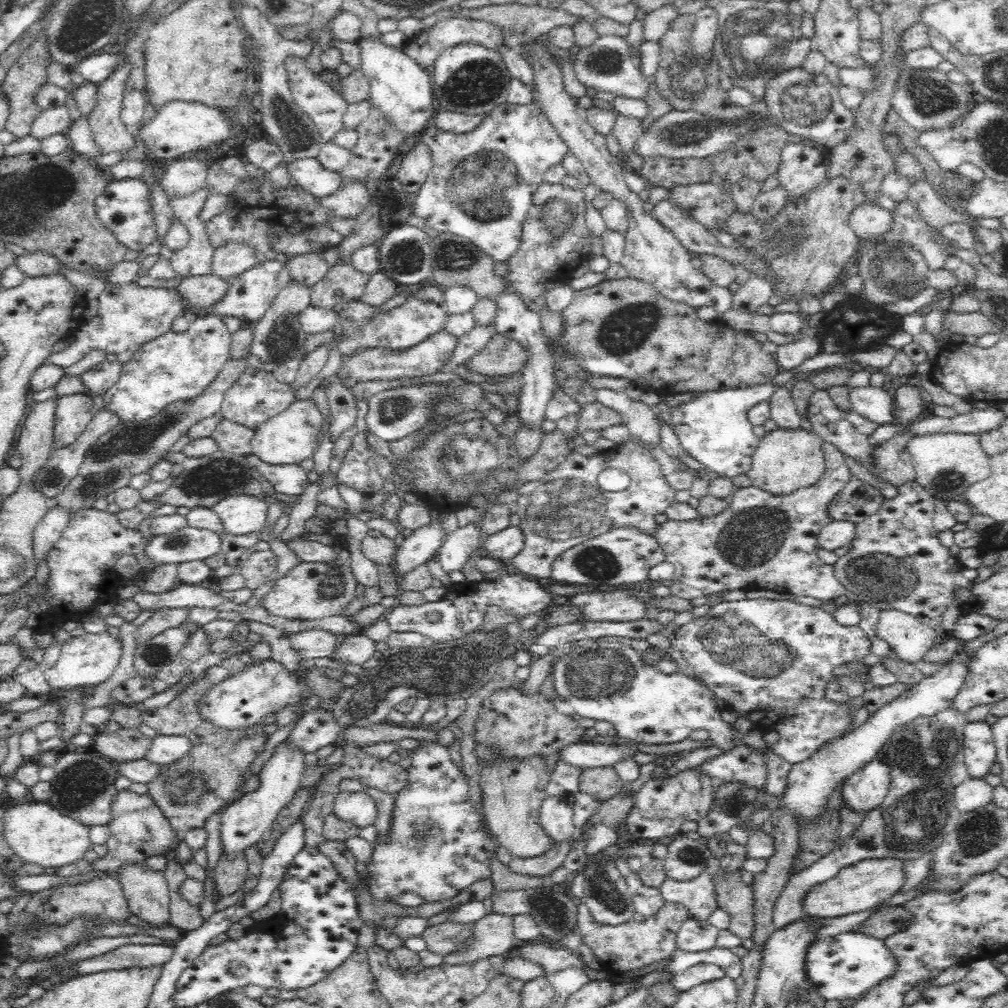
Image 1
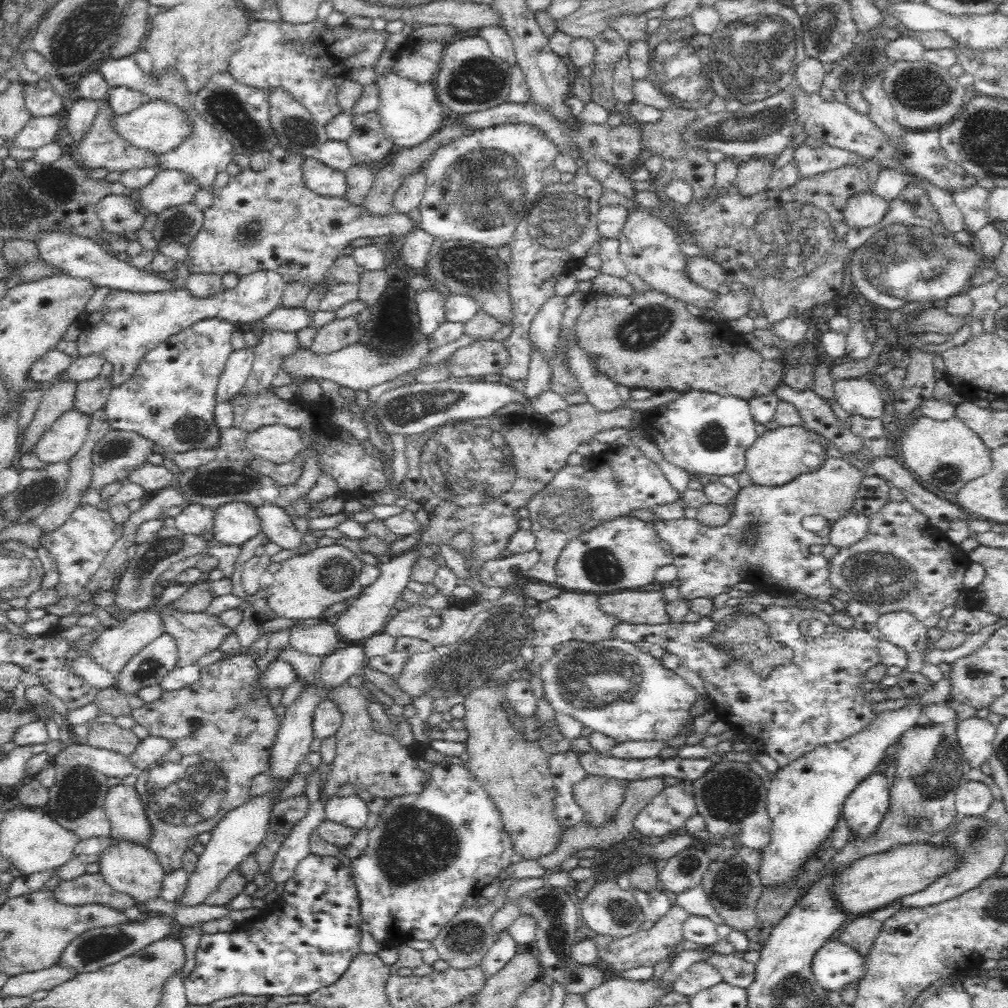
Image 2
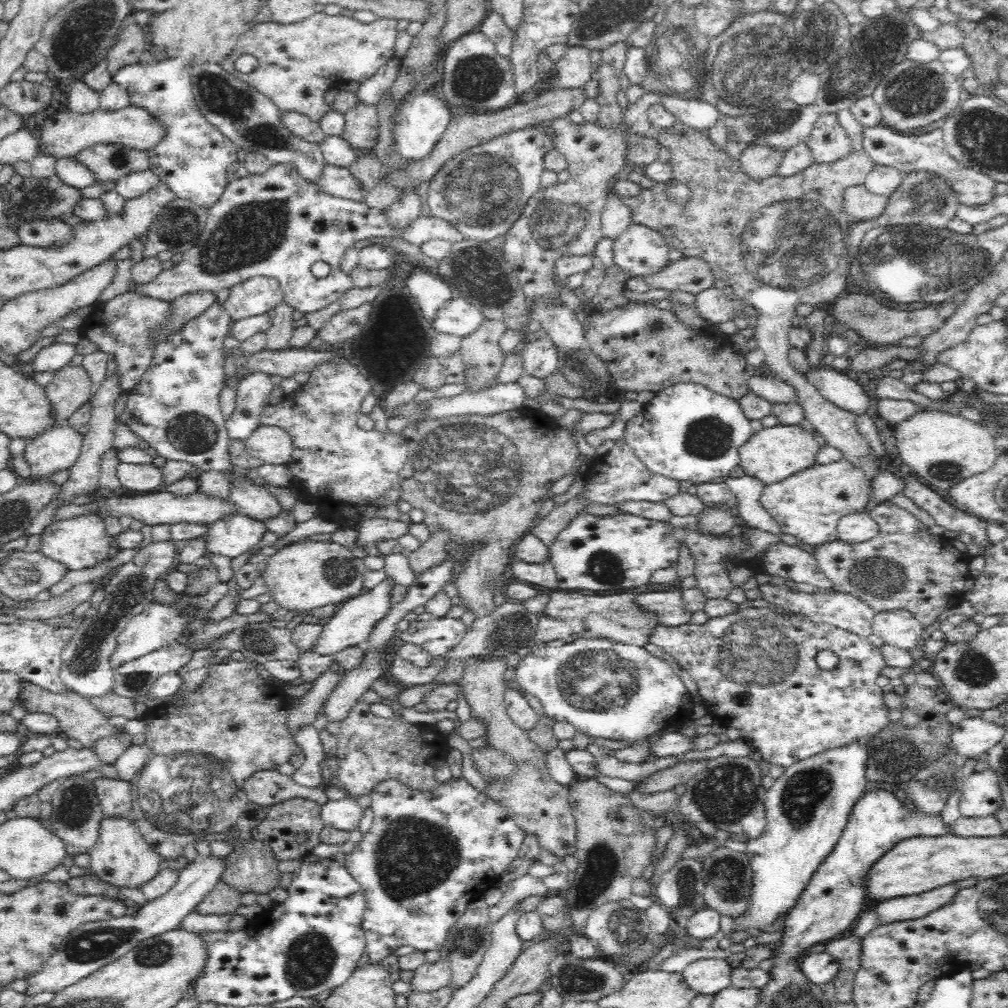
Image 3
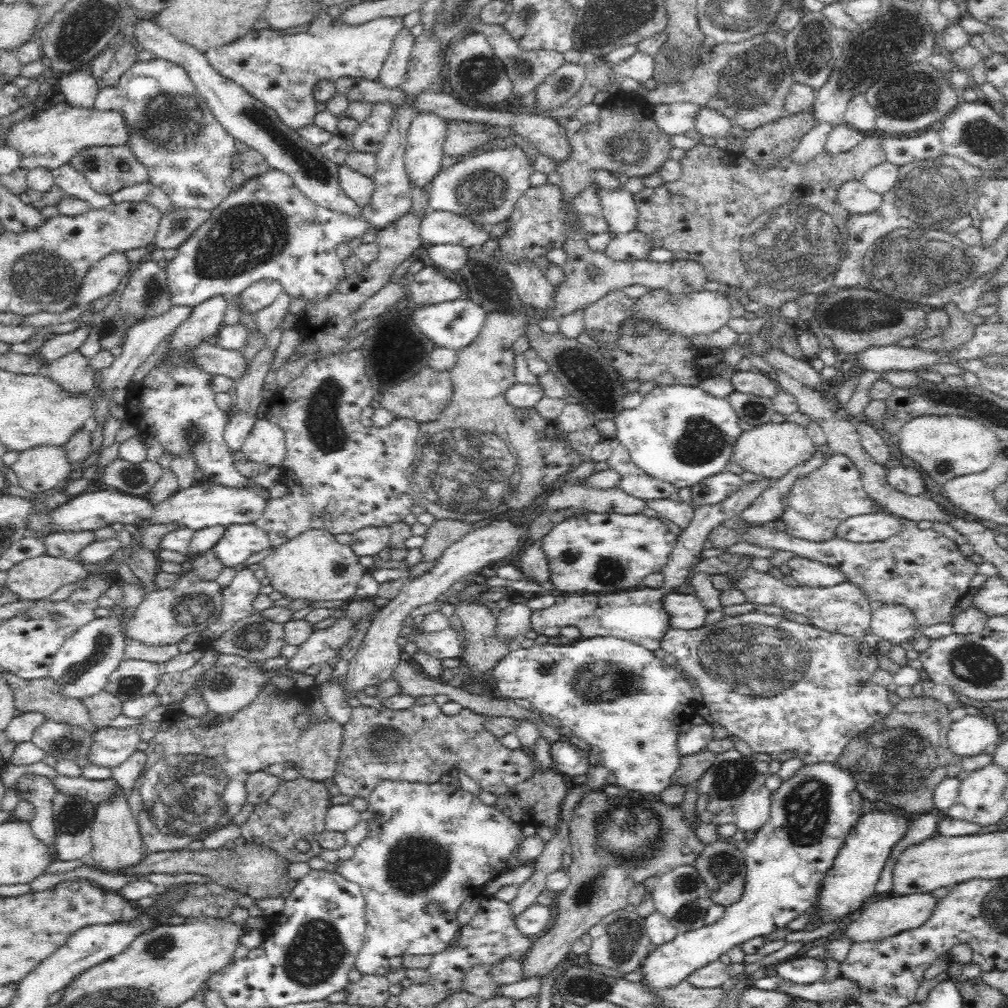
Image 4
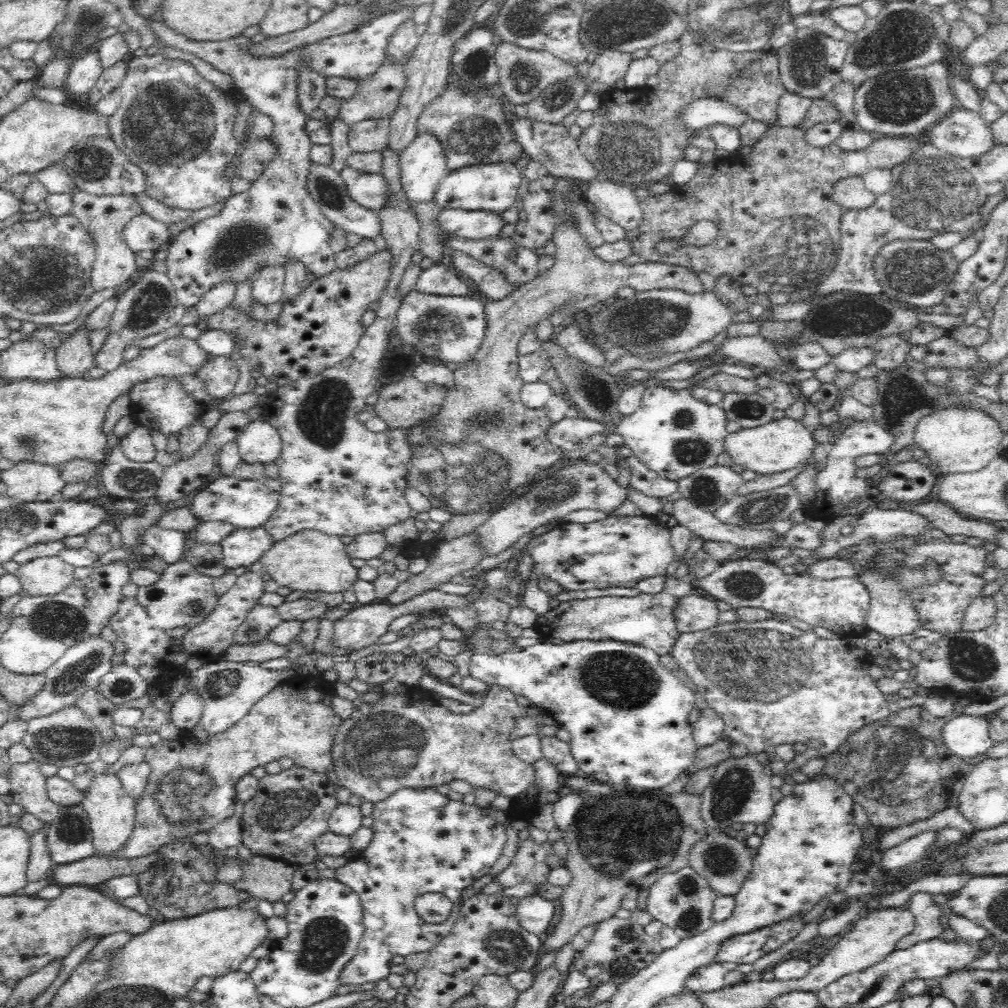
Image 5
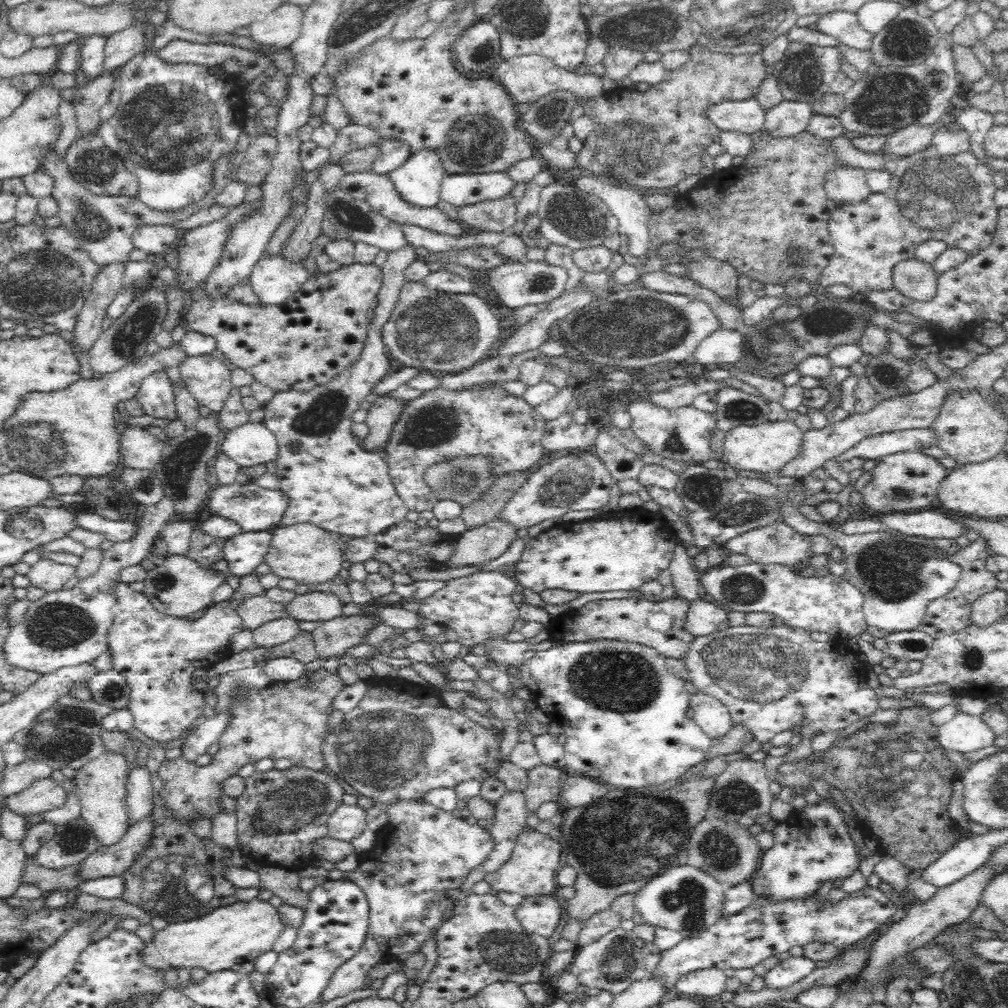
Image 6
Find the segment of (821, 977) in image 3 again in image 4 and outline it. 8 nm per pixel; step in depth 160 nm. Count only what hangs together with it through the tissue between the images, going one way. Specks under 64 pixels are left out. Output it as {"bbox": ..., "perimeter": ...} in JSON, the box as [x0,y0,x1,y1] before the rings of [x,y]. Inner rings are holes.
{"bbox":[773,957,827,984],"perimeter":[[[793,957],[773,966],[784,980],[794,984],[812,984],[818,982],[827,970],[824,961],[810,957]]]}

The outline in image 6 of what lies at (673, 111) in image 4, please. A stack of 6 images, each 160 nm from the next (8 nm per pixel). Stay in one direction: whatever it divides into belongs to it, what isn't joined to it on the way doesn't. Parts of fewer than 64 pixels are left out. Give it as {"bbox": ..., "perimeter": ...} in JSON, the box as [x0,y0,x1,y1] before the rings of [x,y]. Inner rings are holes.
{"bbox":[707,97,766,135],"perimeter":[[[750,97],[746,100],[725,100],[707,110],[707,117],[722,131],[736,131],[751,135],[763,128],[766,110]]]}

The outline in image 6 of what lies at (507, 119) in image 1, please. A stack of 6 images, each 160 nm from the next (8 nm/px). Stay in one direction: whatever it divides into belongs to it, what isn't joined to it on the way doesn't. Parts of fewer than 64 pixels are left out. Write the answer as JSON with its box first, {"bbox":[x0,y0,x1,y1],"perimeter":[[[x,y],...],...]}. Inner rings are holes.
{"bbox":[441,171,514,208],"perimeter":[[[506,171],[446,175],[441,185],[441,201],[462,208],[502,199],[514,186]]]}

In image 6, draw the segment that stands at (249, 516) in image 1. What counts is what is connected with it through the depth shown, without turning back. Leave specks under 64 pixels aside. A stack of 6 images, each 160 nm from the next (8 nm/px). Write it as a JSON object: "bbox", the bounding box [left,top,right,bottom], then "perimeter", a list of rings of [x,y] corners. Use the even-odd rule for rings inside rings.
{"bbox":[223,531,272,577],"perimeter":[[[272,531],[242,532],[226,540],[223,558],[232,574],[243,577],[255,572],[265,562],[272,538]]]}

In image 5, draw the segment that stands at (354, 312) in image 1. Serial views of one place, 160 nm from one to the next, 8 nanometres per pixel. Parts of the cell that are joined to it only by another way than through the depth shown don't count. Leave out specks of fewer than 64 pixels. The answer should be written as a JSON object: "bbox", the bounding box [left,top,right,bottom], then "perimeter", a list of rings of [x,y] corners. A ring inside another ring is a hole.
{"bbox":[414,263,470,296],"perimeter":[[[438,263],[424,269],[414,287],[428,295],[467,296],[470,286],[458,273],[459,271],[449,264]]]}

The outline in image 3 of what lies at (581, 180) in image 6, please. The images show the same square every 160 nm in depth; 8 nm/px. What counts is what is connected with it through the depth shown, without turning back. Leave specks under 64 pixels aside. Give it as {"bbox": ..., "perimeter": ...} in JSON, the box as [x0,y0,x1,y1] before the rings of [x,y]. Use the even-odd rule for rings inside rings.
{"bbox":[601,194,633,242],"perimeter":[[[610,194],[601,213],[601,231],[604,237],[613,242],[633,224],[631,209],[623,202],[623,198]]]}

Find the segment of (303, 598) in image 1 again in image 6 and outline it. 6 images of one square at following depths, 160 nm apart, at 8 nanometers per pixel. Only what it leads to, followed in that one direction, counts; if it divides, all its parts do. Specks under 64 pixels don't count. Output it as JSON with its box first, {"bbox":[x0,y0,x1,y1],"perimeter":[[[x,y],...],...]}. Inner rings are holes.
{"bbox":[265,522,344,584],"perimeter":[[[298,522],[272,530],[272,538],[265,562],[279,578],[294,578],[300,584],[328,582],[342,570],[344,560],[340,535],[318,528],[315,524]]]}

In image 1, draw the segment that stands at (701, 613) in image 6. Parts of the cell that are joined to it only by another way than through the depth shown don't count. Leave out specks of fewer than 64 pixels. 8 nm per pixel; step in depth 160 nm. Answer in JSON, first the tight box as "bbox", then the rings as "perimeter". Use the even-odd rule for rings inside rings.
{"bbox":[568,590,648,623],"perimeter":[[[590,590],[571,595],[568,601],[583,612],[586,621],[623,623],[646,619],[648,604],[636,598],[635,592]]]}

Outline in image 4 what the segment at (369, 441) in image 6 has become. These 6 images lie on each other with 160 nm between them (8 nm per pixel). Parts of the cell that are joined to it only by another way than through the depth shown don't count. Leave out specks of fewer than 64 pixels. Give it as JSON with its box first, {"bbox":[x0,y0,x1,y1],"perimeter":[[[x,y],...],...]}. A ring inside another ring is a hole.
{"bbox":[380,365,452,424],"perimeter":[[[426,365],[418,374],[382,392],[380,406],[386,411],[390,411],[396,419],[412,419],[418,424],[435,421],[444,410],[452,398],[450,381],[450,371],[436,372]]]}

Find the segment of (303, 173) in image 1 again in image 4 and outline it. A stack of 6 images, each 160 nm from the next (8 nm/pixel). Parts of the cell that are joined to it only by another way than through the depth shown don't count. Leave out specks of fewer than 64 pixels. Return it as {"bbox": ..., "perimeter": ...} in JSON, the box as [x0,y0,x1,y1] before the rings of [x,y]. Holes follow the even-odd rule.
{"bbox":[339,164,376,208],"perimeter":[[[346,164],[339,168],[340,189],[358,206],[364,208],[370,204],[376,185],[373,178],[364,177]]]}

